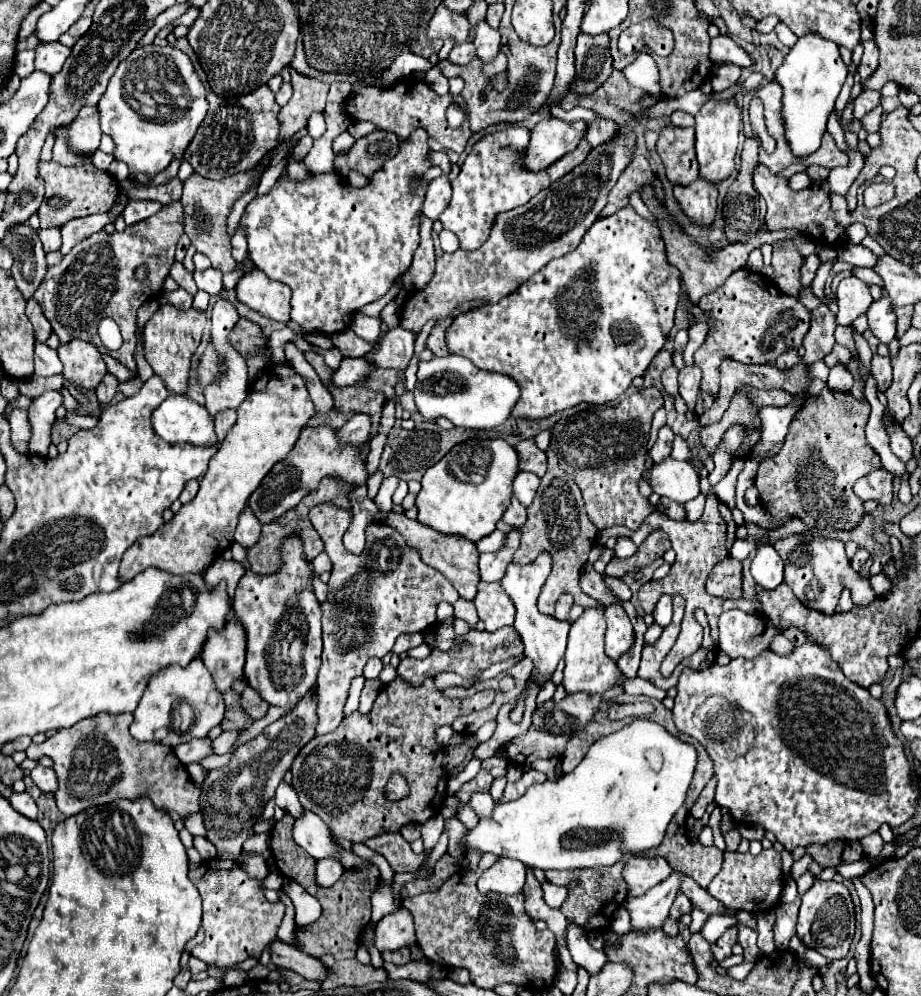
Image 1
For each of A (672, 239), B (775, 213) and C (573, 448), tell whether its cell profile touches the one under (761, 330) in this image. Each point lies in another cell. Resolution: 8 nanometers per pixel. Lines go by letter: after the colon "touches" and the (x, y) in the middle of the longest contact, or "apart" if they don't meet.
A: touches (717, 287)
B: apart
C: apart

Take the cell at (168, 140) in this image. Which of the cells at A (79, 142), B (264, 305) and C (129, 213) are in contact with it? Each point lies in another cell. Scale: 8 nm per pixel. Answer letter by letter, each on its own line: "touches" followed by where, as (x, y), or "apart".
A: touches (99, 123)
B: apart
C: apart

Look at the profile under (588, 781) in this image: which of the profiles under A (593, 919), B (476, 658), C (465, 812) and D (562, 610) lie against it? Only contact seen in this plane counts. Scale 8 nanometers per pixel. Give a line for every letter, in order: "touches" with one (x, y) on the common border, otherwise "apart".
A: touches (582, 867)
B: apart
C: touches (476, 823)
D: apart

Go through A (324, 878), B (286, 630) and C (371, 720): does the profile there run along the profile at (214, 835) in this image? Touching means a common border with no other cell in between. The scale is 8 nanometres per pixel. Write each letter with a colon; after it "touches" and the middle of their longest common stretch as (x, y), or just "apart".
A: apart
B: touches (303, 696)
C: touches (299, 751)

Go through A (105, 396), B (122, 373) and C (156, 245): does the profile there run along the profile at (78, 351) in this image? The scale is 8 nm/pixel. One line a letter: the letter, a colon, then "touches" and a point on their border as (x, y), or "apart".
A: touches (100, 380)
B: touches (104, 362)
C: touches (84, 340)

